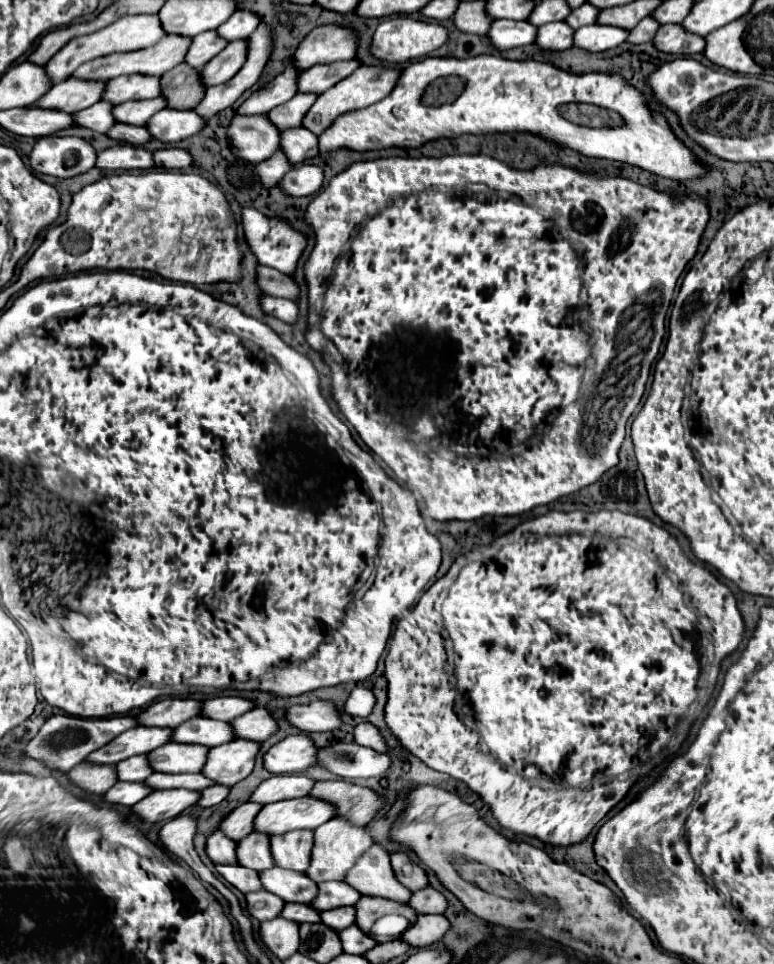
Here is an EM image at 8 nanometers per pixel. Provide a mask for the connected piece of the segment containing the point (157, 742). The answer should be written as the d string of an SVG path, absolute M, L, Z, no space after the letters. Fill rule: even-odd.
M137 726L133 730L127 730L119 734L109 746L103 746L101 750L95 750L89 754L89 762L97 764L117 764L129 756L135 754L149 754L157 746L163 746L169 742L169 734L173 734L173 728L157 728L157 726Z

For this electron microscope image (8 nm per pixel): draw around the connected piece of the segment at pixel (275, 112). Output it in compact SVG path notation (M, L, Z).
M297 92L289 102L285 102L285 104L281 104L281 106L277 106L277 108L271 110L271 114L269 114L271 122L279 130L301 126L305 112L313 106L313 102L317 100L317 96L319 94L301 94L301 92Z

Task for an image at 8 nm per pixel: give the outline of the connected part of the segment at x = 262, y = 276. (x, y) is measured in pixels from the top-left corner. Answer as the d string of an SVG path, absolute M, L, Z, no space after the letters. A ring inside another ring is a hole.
M259 266L257 274L259 274L259 286L265 294L289 298L293 302L299 298L299 286L291 276L285 276L279 270L273 270L269 266Z

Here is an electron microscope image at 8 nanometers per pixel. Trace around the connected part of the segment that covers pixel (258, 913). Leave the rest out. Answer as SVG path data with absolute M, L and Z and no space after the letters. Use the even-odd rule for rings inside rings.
M267 890L247 894L247 908L249 908L251 916L255 916L259 922L277 918L281 914L283 906L285 906L285 902L281 902L281 898L277 898L275 894L269 894Z

